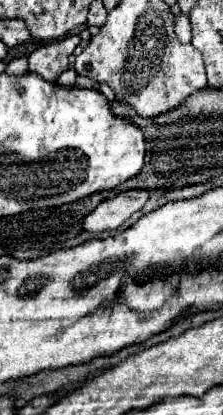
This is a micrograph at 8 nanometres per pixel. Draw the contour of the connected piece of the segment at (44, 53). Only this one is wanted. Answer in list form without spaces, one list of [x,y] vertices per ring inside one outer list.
[[[68,36],[68,38],[54,40],[54,42],[38,48],[38,50],[34,50],[28,56],[28,60],[30,60],[28,72],[36,72],[44,80],[56,82],[58,76],[64,70],[68,70],[68,64],[70,64],[68,58],[74,54],[74,50],[80,42],[82,42],[80,36]]]

